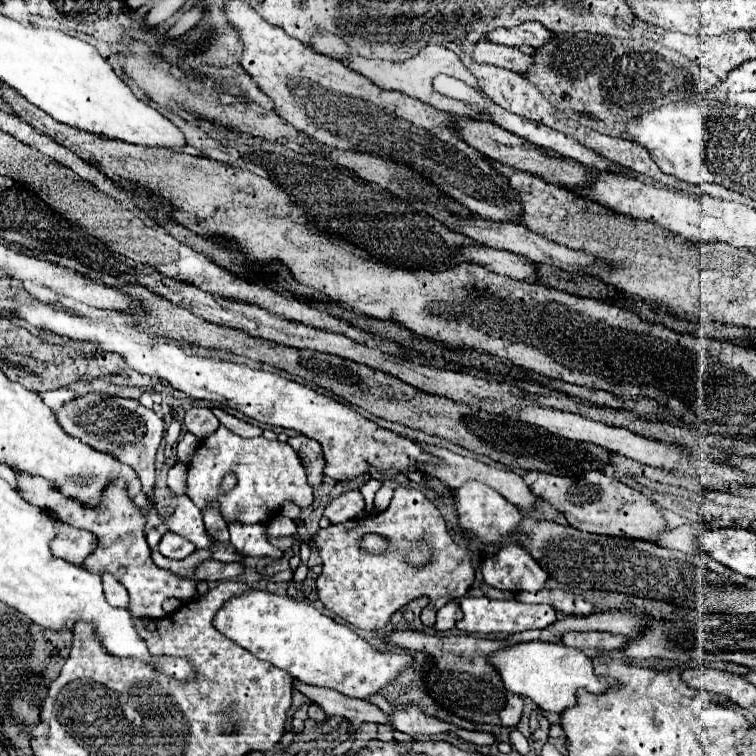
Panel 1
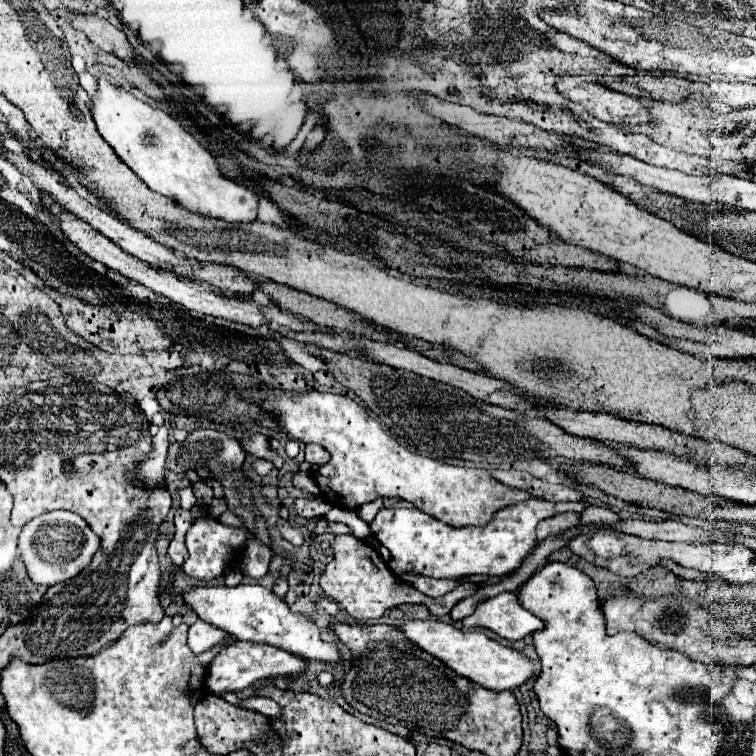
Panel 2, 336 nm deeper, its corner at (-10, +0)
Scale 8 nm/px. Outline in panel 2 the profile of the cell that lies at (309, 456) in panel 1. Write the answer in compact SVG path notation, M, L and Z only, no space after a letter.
M308 444L306 446L306 462L312 464L312 466L322 466L330 460L330 454L322 448L322 446L316 446L316 444Z

